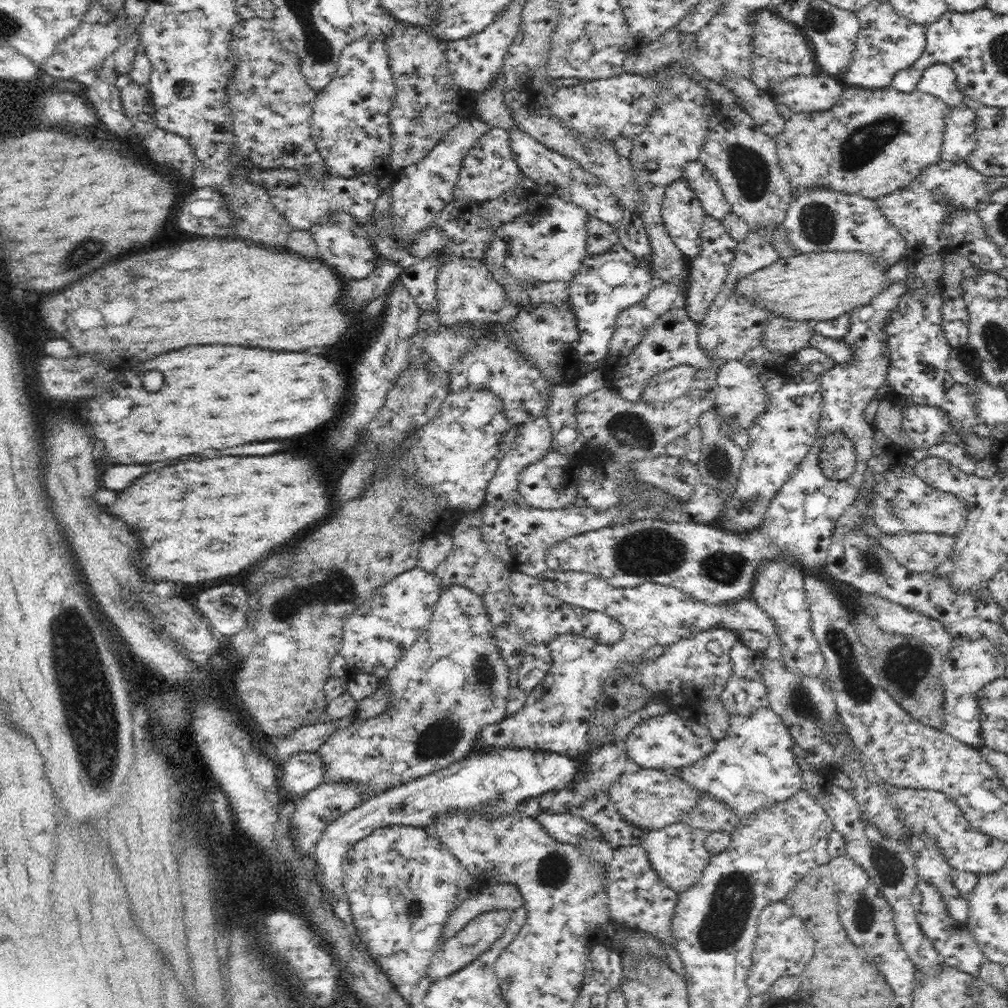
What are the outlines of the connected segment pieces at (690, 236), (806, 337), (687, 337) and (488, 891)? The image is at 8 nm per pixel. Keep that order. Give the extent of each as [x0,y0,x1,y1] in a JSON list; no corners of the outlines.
[[661,181,706,259],[759,316,814,354],[614,308,712,402],[442,884,523,944]]

